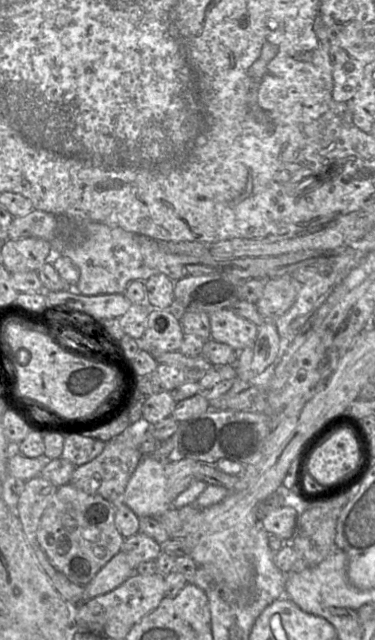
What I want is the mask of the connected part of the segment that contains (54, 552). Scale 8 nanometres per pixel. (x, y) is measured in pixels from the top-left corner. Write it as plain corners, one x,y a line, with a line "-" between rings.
70,483
58,486
41,516
36,541
56,571
73,583
86,584
121,551
125,538
115,525
116,510
115,504
100,495
87,493

